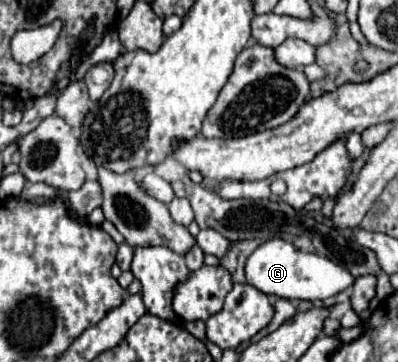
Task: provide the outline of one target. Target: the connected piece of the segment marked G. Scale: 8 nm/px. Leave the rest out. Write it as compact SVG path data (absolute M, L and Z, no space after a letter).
M274 238L260 244L246 260L246 282L258 288L260 292L274 294L278 298L318 302L352 286L354 276L346 268L340 268L336 262L324 256L318 256L314 252L304 252L288 240Z

